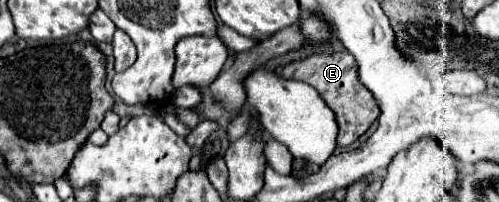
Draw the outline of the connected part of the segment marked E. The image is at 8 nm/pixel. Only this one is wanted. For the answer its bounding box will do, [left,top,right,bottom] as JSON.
[276,51,380,147]

